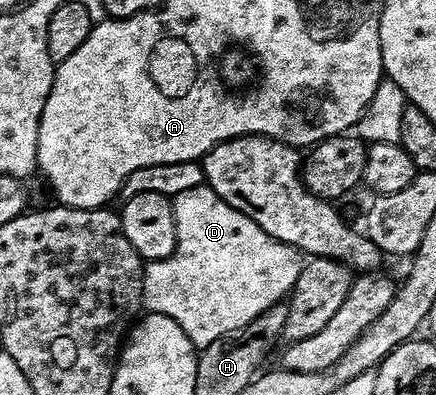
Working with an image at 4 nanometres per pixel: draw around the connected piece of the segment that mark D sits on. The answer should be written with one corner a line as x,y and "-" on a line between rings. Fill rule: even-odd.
203,185
196,189
184,189
184,193
173,196
172,202
174,205
174,220
176,221
176,245
174,246
174,251
166,259
147,262
142,272
142,302
147,312
172,317
172,321
176,321
176,325
180,325
180,329
184,329
184,333
188,333
190,340
195,345
198,345
203,342
202,331
214,331
217,329
218,323
229,321
230,303
273,305
293,292
294,283
300,277
304,266
302,252
296,250
292,245
276,241
271,235
264,233
264,229
260,229
260,225
256,225
256,221
252,221
252,217
244,217
244,213
240,213
240,209
232,209
232,205
225,203
211,187

